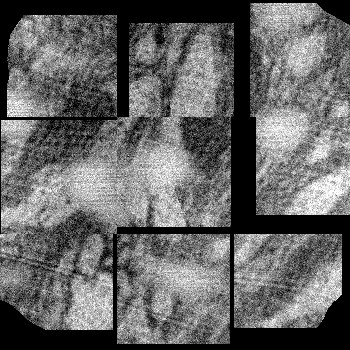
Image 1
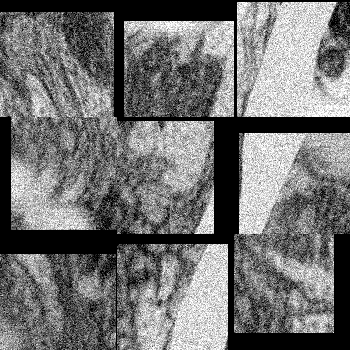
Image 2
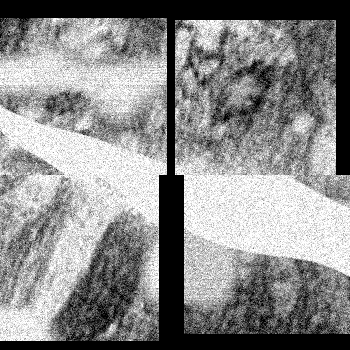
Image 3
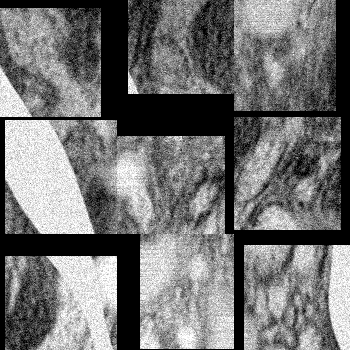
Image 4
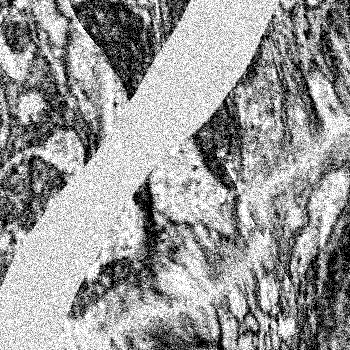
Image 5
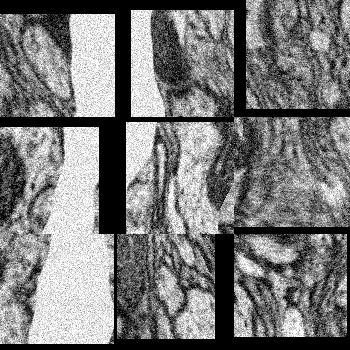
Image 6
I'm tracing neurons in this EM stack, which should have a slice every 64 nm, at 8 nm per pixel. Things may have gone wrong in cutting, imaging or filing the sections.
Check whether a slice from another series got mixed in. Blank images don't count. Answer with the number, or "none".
none

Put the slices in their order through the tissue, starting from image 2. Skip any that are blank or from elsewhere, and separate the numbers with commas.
2, 5, 3, 1, 4, 6

